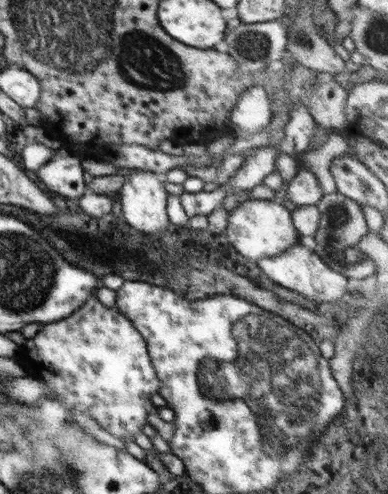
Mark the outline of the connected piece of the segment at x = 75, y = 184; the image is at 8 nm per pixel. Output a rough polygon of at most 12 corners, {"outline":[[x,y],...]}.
{"outline":[[66,147],[34,173],[50,191],[78,200],[81,158]]}

